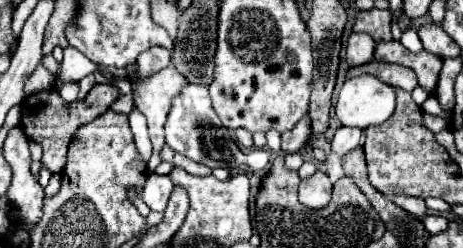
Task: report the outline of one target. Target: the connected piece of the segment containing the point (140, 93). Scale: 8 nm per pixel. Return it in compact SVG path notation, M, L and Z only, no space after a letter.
M128 65L126 67L128 79L136 83L134 89L134 103L140 113L146 115L148 119L148 129L150 129L150 139L154 145L152 159L148 161L148 171L154 173L154 169L160 165L162 159L158 159L158 151L164 145L164 123L166 123L166 113L170 111L170 97L186 85L186 79L170 65L158 73L152 73L150 77L140 77L138 67Z

